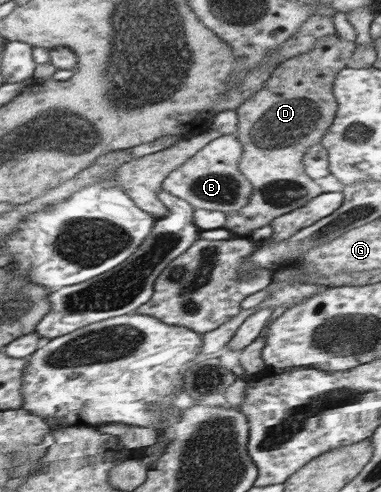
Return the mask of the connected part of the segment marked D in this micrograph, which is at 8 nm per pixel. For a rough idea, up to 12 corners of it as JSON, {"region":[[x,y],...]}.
{"region":[[325,35],[235,109],[252,185],[234,237],[322,192],[302,158],[339,107],[353,42]]}

